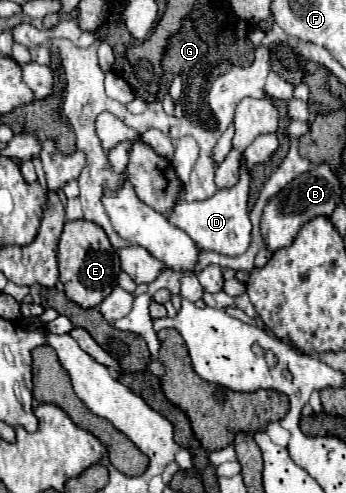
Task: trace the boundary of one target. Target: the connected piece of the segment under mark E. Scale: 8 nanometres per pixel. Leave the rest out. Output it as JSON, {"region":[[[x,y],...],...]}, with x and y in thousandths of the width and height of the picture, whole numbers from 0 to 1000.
{"region":[[[243,444],[197,448],[185,456],[168,497],[168,542],[173,542],[173,570],[185,574],[197,606],[208,606],[243,627],[289,619],[335,582],[335,562],[347,554],[341,521],[295,460]]]}

